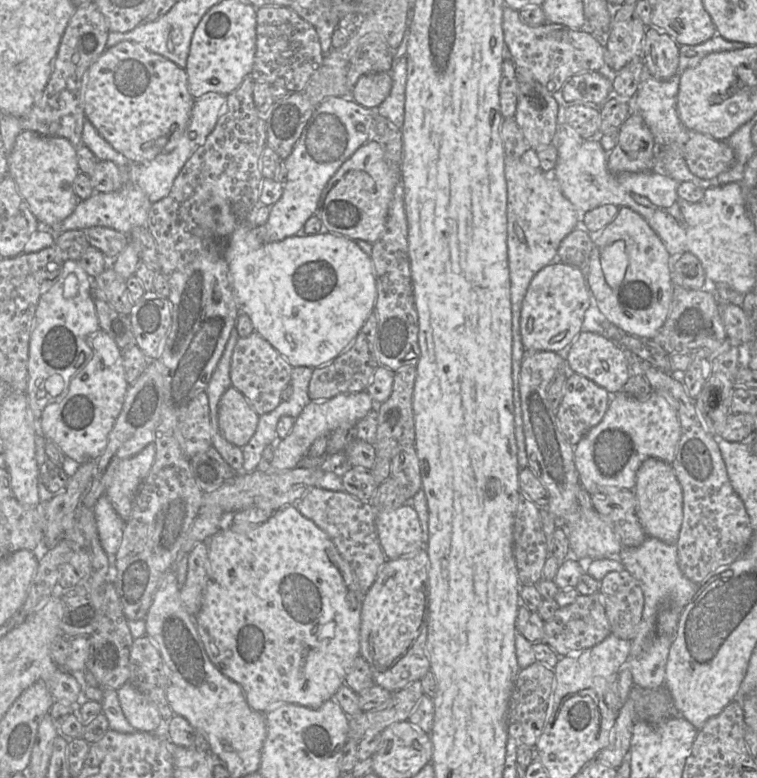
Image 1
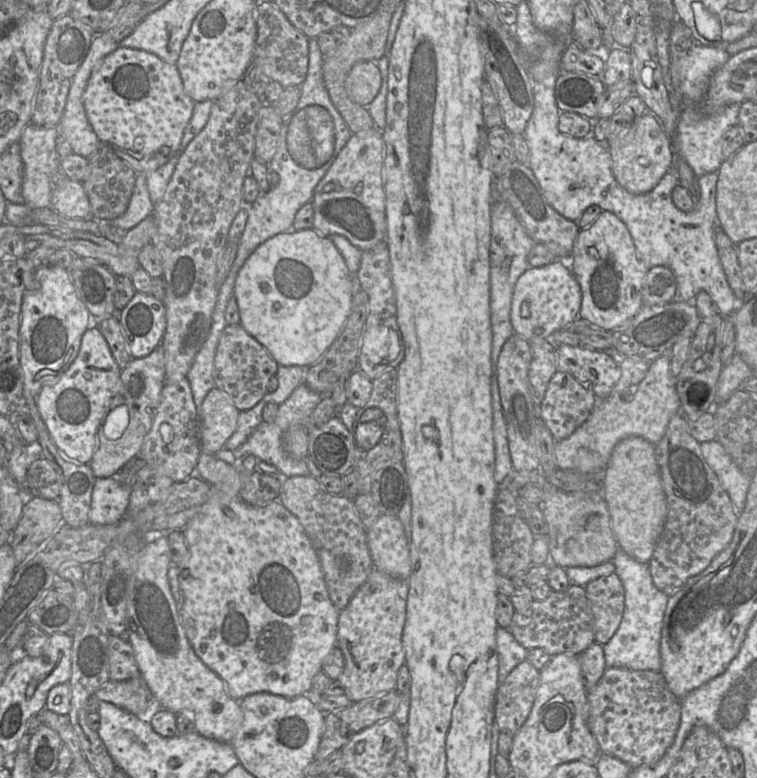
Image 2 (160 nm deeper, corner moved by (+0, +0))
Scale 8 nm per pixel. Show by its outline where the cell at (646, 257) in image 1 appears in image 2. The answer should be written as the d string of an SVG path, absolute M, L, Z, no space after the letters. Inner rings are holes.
M602 210L589 226L580 227L568 266L581 288L579 318L613 330L642 308L642 284L649 268L638 257L627 226L613 212Z

